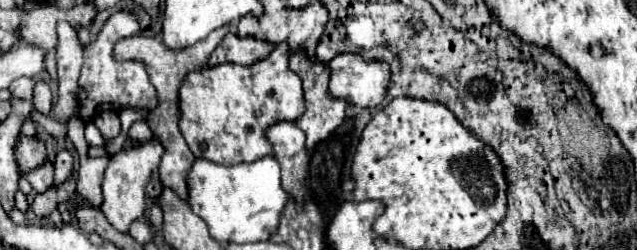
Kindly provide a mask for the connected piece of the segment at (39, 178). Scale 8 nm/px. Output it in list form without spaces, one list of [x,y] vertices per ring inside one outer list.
[[[47,159],[43,165],[27,171],[27,173],[23,173],[23,175],[25,175],[25,179],[31,183],[31,187],[33,187],[37,193],[43,193],[43,191],[47,191],[47,189],[53,185],[53,171],[55,171],[53,161]]]

